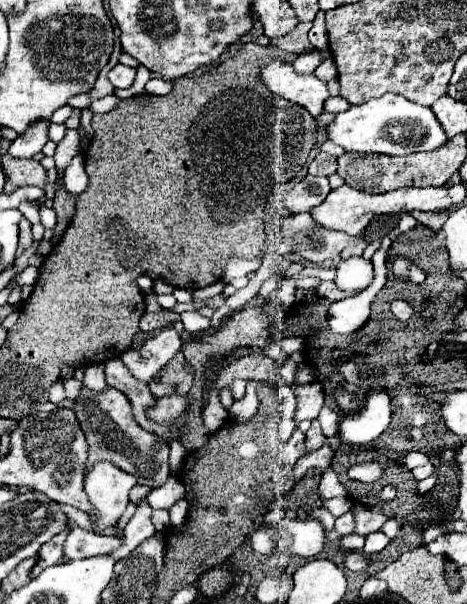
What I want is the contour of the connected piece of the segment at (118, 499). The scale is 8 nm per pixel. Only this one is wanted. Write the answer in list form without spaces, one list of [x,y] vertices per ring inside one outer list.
[[[98,462],[84,480],[84,492],[88,494],[94,514],[90,514],[92,532],[104,532],[118,524],[122,512],[130,504],[128,492],[136,486],[136,478],[110,462]]]

